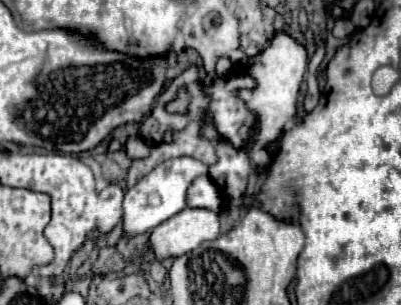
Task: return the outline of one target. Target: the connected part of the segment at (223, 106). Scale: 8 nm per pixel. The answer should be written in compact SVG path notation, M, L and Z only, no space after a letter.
M225 79L217 81L205 91L211 95L211 121L215 123L219 135L229 141L233 147L241 149L249 139L249 129L255 125L255 119L245 111L245 103L235 97L235 89L247 87L253 89L253 79Z

